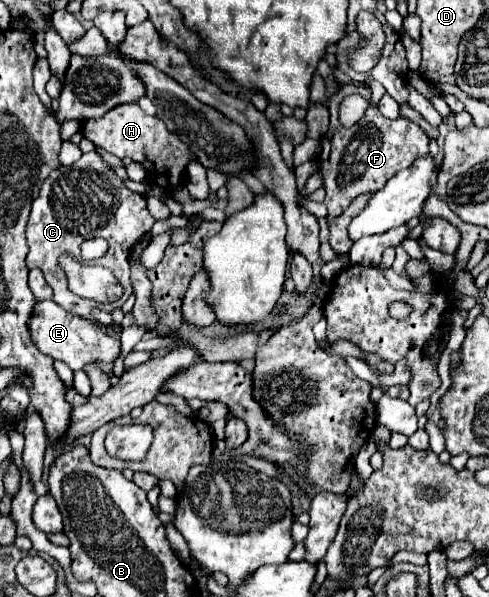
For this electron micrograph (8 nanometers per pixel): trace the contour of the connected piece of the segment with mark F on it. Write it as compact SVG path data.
M319 74L315 76L311 100L326 102L330 113L329 130L321 138L321 152L319 152L319 164L323 168L323 186L327 190L325 204L329 208L329 216L327 216L329 220L337 218L353 202L353 198L357 198L359 194L365 194L365 192L381 190L395 172L409 168L419 156L427 156L427 152L429 152L429 138L419 124L415 124L407 118L387 120L385 116L379 114L379 110L371 108L371 105L367 108L367 116L359 124L345 128L339 122L341 100L352 94L359 94L366 98L367 94L372 93L369 86L370 80L371 77L367 76L364 87L340 84L339 92L326 98L327 90L323 80Z

